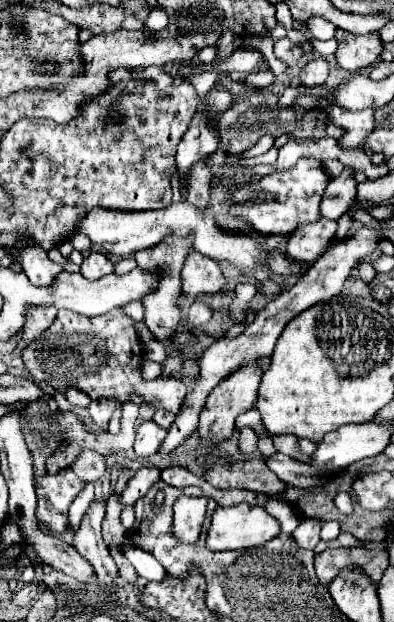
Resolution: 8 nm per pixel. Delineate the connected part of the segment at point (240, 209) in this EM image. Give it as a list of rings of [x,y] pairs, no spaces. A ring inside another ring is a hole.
[[[302,158],[290,170],[280,170],[272,176],[264,176],[234,190],[228,198],[228,210],[232,216],[248,220],[254,226],[256,234],[290,234],[302,224],[320,220],[320,196],[324,194],[326,184],[328,176],[322,164],[312,158]]]

